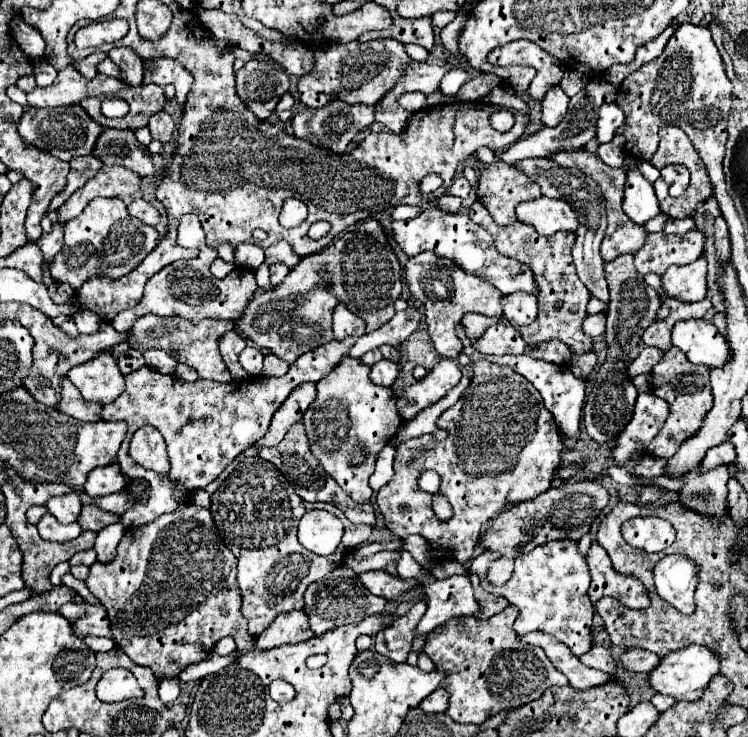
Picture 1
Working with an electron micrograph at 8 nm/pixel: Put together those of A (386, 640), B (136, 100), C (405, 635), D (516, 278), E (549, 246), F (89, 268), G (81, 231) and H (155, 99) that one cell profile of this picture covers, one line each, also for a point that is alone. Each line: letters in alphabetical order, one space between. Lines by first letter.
A C
B H
D
E
F G

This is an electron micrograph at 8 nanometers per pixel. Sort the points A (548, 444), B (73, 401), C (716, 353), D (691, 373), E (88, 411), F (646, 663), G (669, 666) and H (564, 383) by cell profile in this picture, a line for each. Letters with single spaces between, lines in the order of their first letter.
A
B E
C
D
F
G
H

